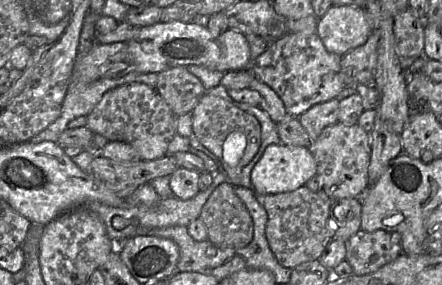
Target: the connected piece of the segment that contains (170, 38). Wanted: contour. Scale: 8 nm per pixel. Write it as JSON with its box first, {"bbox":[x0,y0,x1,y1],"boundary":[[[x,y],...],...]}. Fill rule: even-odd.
{"bbox":[127,21,251,73],"boundary":[[[171,21],[144,26],[139,34],[128,41],[127,44],[132,59],[131,70],[140,73],[159,73],[176,66],[188,65],[201,65],[208,69],[226,73],[245,69],[251,63],[250,48],[244,33],[228,28],[220,36],[214,37],[204,25],[194,22]]]}

